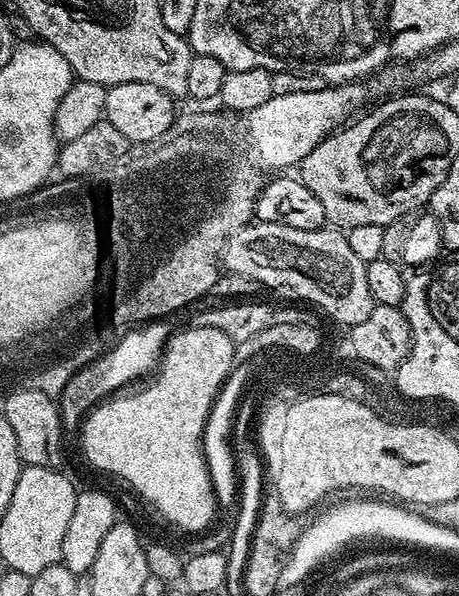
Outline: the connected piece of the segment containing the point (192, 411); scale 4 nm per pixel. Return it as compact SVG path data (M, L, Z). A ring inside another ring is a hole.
M186 326L183 332L175 331L166 342L166 347L160 357L160 367L157 369L154 381L147 388L142 388L139 392L134 392L131 396L127 394L118 394L113 398L107 399L98 405L87 415L86 419L80 425L82 432L82 452L86 455L86 460L94 468L99 468L102 472L111 472L114 476L119 476L126 484L131 484L164 519L170 524L175 524L178 528L183 528L186 532L202 532L214 520L214 510L216 511L216 501L213 492L213 484L209 478L209 468L206 465L205 454L203 452L203 432L206 426L206 420L209 418L210 410L221 391L223 384L230 376L231 369L236 364L234 358L236 343L224 334L223 331L212 328L195 328Z

